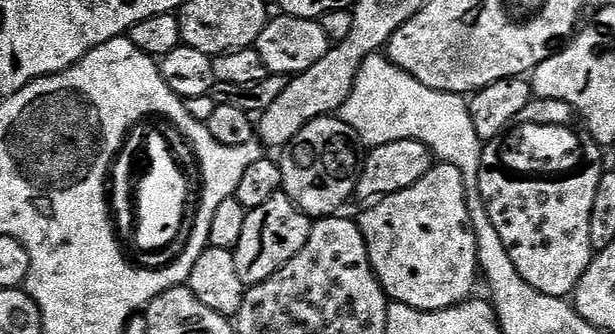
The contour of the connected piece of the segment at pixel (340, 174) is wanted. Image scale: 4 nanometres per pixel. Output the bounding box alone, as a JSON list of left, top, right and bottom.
[280,116,359,219]

